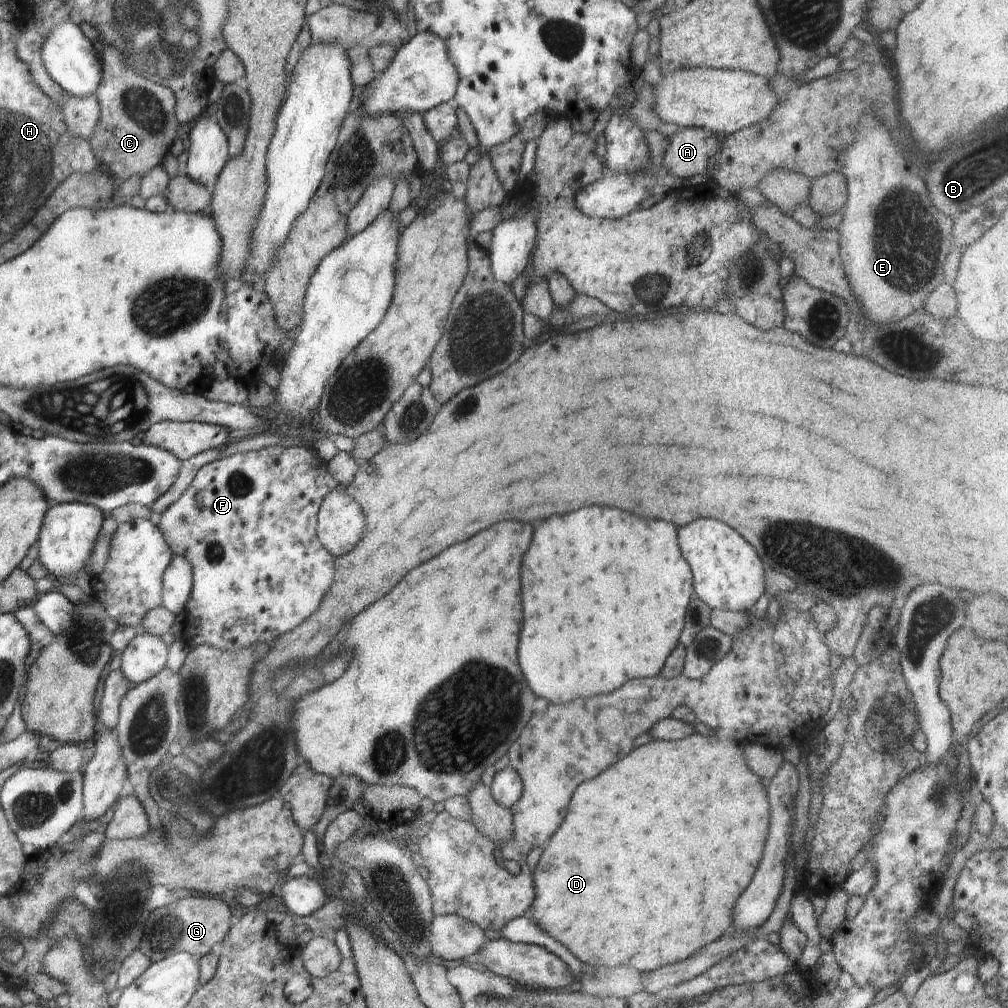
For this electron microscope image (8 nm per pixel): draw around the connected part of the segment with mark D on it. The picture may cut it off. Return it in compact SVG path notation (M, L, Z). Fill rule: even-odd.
M694 733L688 739L681 740L654 739L650 744L633 748L632 752L612 764L600 776L581 783L572 794L562 825L550 838L549 843L543 846L544 852L534 868L535 900L529 909L532 915L531 920L538 924L548 937L562 944L584 965L608 969L625 967L640 972L652 971L685 960L700 948L718 941L732 931L731 913L734 904L750 885L758 869L765 846L764 828L768 834L768 798L764 796L764 788L760 786L758 778L752 774L750 768L747 768L747 762L740 750L742 748L736 746L734 742L720 740L713 734L702 736ZM680 802L684 802L682 806L688 806L688 810L694 812L696 820L680 818ZM608 892L616 894L614 898L616 910L608 910Z

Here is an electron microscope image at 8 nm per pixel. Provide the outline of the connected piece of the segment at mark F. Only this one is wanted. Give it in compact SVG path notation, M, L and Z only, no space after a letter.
M310 445L289 448L267 447L257 452L242 452L232 456L220 457L198 470L191 486L171 506L168 506L156 522L164 541L170 546L174 555L182 556L193 569L193 588L187 603L186 622L181 638L192 650L196 646L208 645L216 649L232 649L250 647L254 642L272 642L276 636L294 630L300 622L304 622L312 612L318 610L322 596L328 592L334 578L334 558L326 552L317 538L317 513L324 498L336 489L339 483L329 472L328 463L319 457L318 450Z

